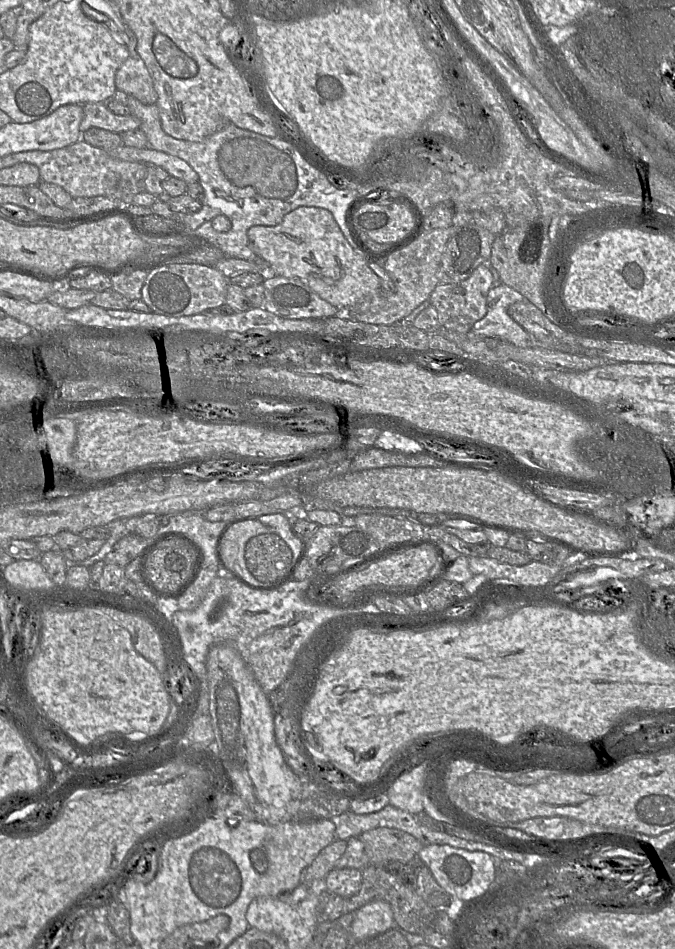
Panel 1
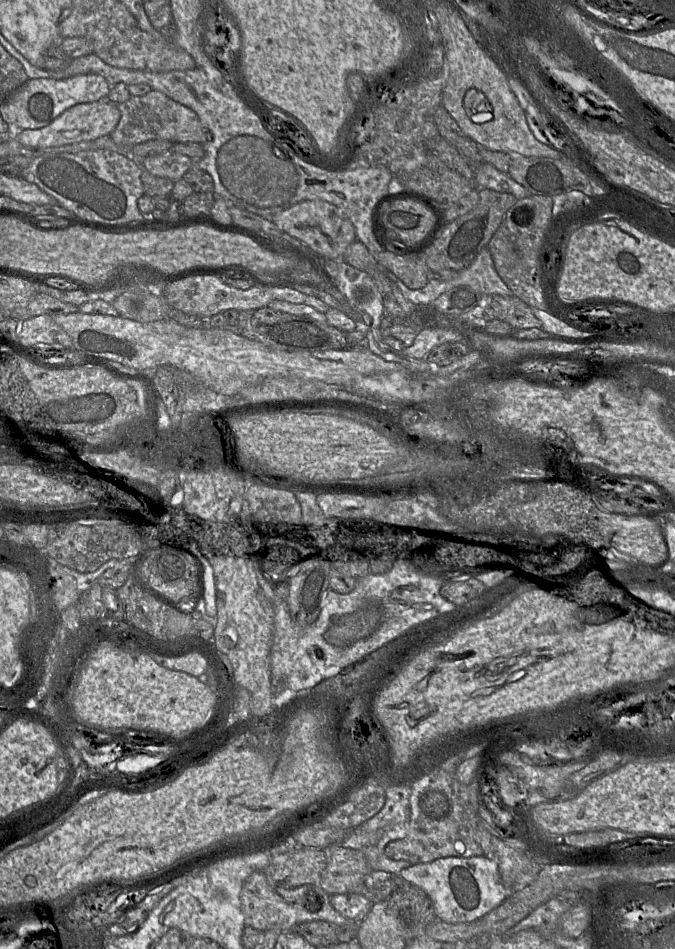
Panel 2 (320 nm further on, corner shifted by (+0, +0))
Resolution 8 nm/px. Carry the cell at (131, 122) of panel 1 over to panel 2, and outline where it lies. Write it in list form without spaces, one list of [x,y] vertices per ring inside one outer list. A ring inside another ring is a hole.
[[[152,89],[146,95],[131,96],[126,102],[117,105],[121,112],[121,118],[110,136],[120,147],[131,148],[136,144],[150,140],[204,144],[212,139],[211,133],[203,127],[198,115],[192,109],[176,102],[160,91]]]

